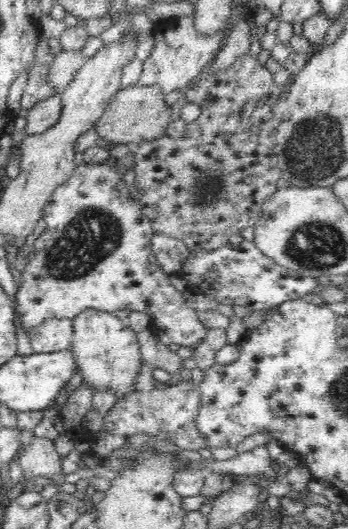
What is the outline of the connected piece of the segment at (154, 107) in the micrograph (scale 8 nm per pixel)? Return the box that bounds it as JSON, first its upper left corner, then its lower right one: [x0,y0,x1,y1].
[93,84,172,148]

